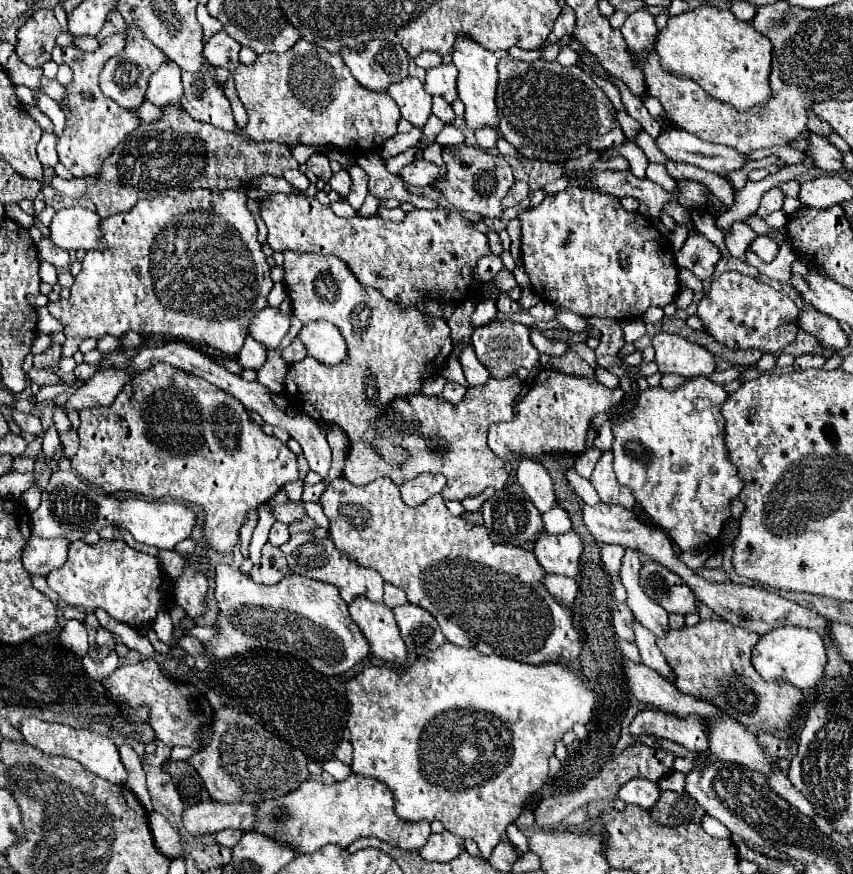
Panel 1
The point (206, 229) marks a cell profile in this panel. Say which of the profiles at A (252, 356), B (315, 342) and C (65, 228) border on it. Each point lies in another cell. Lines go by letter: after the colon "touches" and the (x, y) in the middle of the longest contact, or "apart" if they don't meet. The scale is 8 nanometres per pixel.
A: touches (241, 347)
B: apart
C: touches (102, 238)

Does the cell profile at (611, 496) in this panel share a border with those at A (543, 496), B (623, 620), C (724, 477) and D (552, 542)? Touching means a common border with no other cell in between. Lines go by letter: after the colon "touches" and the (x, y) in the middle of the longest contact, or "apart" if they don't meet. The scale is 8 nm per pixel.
A: apart
B: apart
C: touches (617, 479)
D: apart

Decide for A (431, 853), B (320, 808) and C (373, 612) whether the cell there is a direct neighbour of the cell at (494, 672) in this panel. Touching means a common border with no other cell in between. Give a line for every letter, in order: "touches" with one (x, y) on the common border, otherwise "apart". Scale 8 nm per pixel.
A: touches (454, 834)
B: touches (392, 797)
C: touches (395, 667)

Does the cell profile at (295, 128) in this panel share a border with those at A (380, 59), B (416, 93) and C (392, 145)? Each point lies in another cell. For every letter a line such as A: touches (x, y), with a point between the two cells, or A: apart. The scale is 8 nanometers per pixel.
A: touches (355, 78)
B: touches (395, 103)
C: touches (386, 139)

